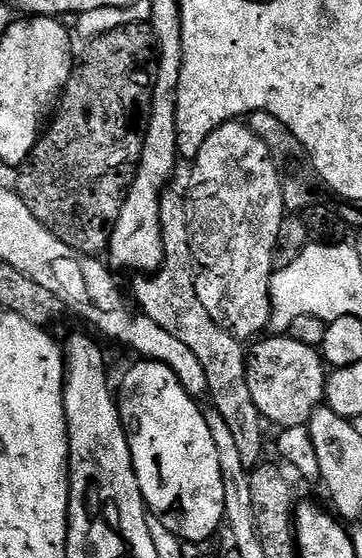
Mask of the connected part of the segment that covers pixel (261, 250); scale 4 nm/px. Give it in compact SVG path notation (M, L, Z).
M230 121L207 137L191 167L193 176L189 179L187 210L193 262L199 268L196 272L197 296L199 301L203 301L203 309L211 313L224 331L242 341L256 340L273 318L273 306L269 300L269 281L274 272L273 250L275 237L279 237L279 225L283 225L287 214L275 161L267 145L263 145L250 127L241 121Z

